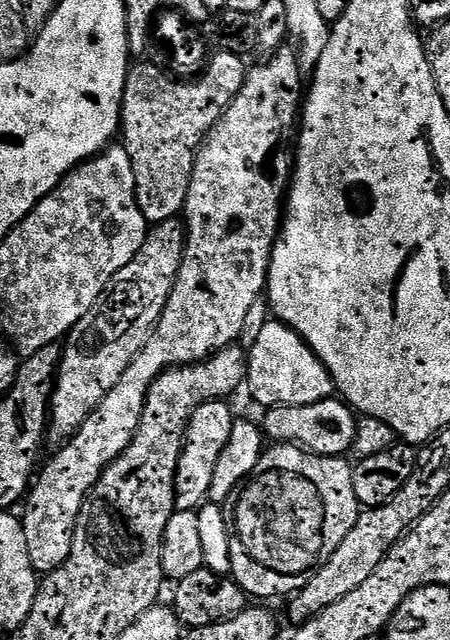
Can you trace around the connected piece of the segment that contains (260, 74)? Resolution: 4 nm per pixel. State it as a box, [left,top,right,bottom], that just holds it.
[21,46,304,574]

